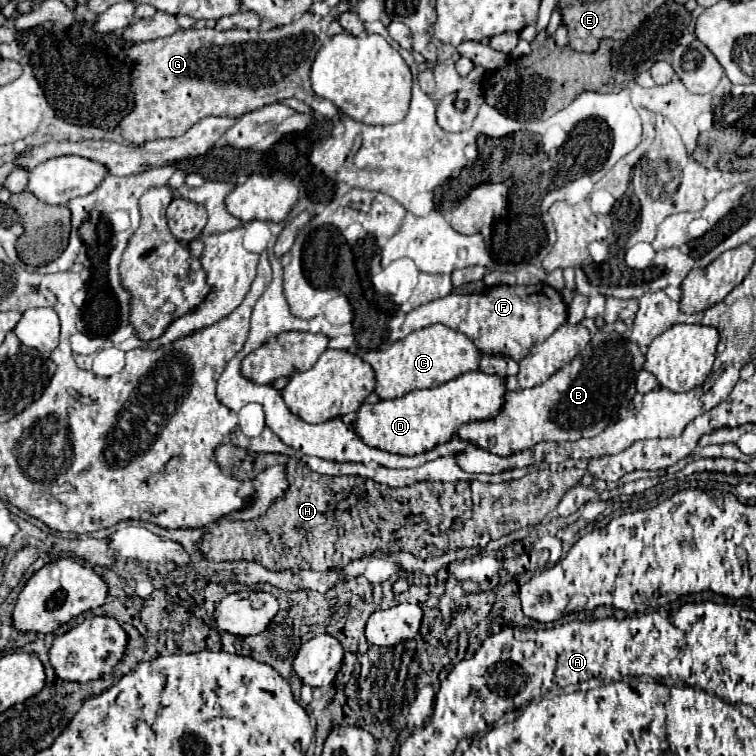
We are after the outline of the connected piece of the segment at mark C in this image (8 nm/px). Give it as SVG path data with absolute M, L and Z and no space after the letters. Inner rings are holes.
M432 324L422 330L410 332L406 338L394 342L384 350L374 350L360 354L376 372L376 394L382 400L400 398L412 390L436 388L452 378L466 372L476 372L480 362L480 352L462 332L450 330L442 324Z

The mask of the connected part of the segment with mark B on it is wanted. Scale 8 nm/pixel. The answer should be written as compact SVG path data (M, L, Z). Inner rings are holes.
M598 330L578 358L536 388L506 392L504 408L496 418L462 426L458 438L470 440L496 456L516 454L538 442L592 438L614 424L620 416L620 408L632 402L636 394L636 376L642 370L644 360L640 348L628 338L616 332L604 334Z

